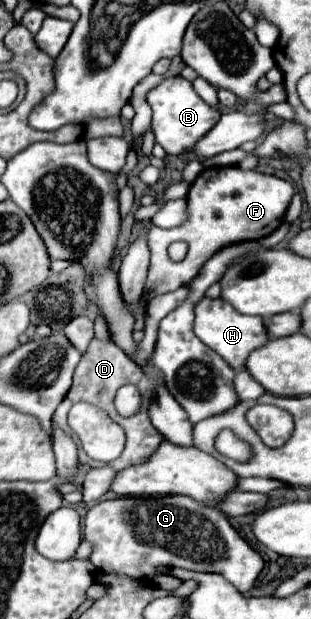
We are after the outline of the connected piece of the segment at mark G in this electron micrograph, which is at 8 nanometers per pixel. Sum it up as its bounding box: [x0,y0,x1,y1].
[84,496,264,592]

